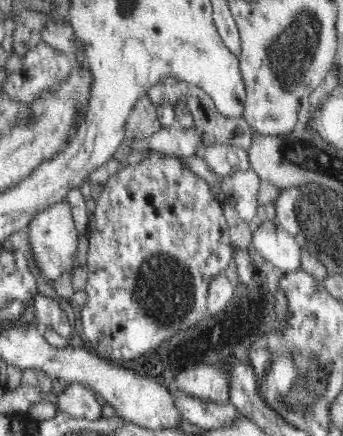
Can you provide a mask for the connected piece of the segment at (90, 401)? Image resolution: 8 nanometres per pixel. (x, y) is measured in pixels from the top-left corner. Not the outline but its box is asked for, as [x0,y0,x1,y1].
[57,383,102,420]

